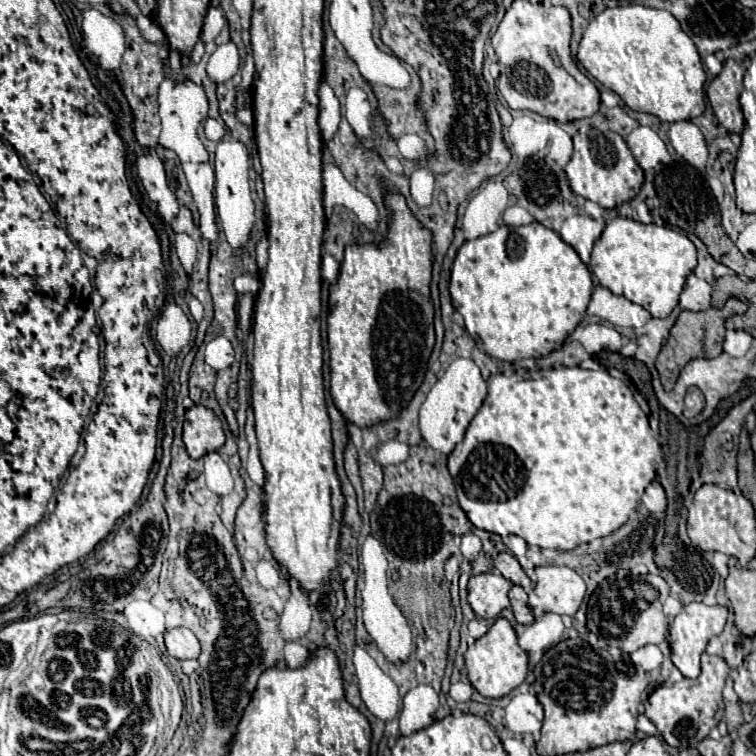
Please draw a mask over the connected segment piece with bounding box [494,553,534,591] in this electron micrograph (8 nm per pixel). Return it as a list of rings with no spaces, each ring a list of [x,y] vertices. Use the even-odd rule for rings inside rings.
[[[500,553],[500,555],[494,559],[494,567],[496,567],[496,571],[500,571],[508,581],[512,581],[514,585],[524,587],[526,591],[532,591],[532,589],[534,589],[532,581],[530,581],[528,575],[522,571],[522,567],[520,567],[520,563],[518,563],[518,559],[516,559],[514,555],[510,555],[510,553]]]

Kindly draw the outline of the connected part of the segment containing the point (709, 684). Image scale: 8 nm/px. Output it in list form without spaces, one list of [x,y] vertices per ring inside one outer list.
[[[702,655],[702,673],[698,679],[682,679],[678,683],[664,683],[654,689],[654,693],[646,701],[646,717],[656,725],[664,741],[672,747],[696,747],[698,741],[706,739],[710,729],[718,725],[724,703],[722,703],[722,687],[730,669],[722,657]]]

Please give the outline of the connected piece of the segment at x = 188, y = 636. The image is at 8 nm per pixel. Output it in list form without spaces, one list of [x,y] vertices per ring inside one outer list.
[[[176,627],[176,629],[166,631],[164,643],[166,643],[168,653],[176,659],[196,659],[200,655],[198,637],[186,627]]]

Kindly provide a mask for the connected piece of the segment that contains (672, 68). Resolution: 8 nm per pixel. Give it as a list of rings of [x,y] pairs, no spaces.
[[[616,5],[604,9],[588,23],[576,57],[594,79],[618,93],[632,111],[652,113],[672,123],[694,119],[706,109],[704,65],[694,41],[668,11],[646,5]]]

